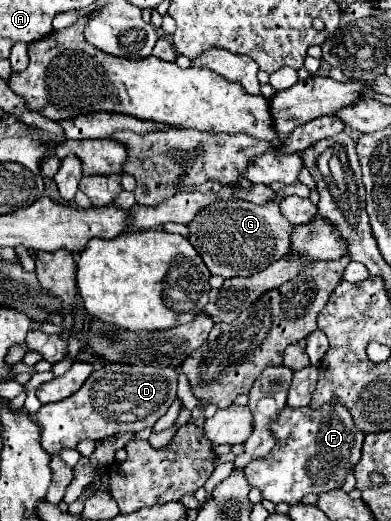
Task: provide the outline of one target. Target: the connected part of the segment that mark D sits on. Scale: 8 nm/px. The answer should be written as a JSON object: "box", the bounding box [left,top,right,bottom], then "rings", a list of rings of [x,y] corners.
{"box":[32,364,178,454],"rings":[[[100,364],[84,386],[66,400],[44,404],[32,418],[42,426],[42,446],[48,454],[76,448],[80,440],[104,440],[124,432],[140,432],[166,414],[177,398],[178,374],[160,366]]]}

